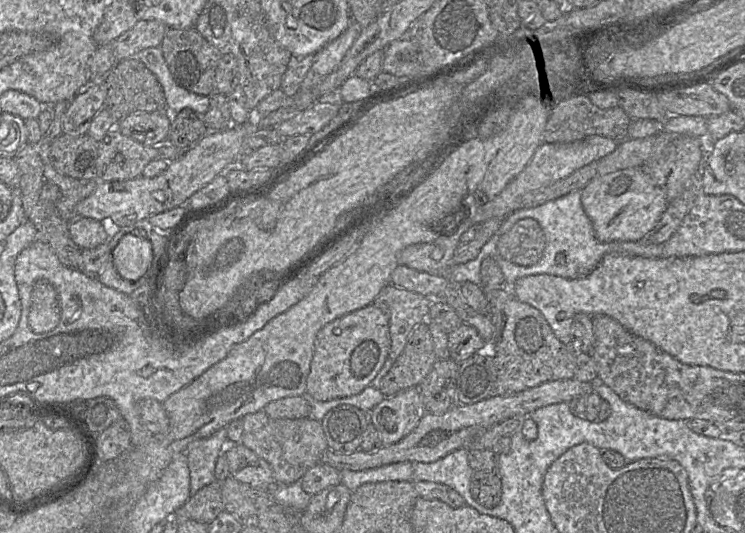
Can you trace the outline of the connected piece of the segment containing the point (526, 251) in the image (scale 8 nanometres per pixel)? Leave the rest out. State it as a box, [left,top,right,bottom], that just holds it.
[497,218,545,266]

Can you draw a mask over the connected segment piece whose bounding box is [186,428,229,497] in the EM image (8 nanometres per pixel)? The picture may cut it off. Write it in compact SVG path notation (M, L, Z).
M221 428L209 437L196 439L187 446L190 497L215 481L216 461L228 444L226 429Z

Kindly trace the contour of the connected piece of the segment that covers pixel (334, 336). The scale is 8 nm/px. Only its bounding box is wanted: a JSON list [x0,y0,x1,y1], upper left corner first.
[305,303,390,401]

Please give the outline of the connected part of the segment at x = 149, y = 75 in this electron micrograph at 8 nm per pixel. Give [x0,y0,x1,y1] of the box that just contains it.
[103,58,166,120]

